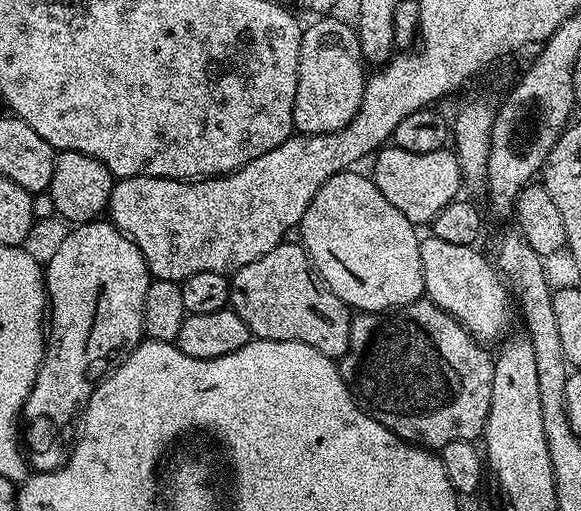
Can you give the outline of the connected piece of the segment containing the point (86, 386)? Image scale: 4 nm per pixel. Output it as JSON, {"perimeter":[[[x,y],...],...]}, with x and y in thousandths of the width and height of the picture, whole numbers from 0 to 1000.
{"perimeter":[[[179,427],[133,438],[117,452],[124,454],[105,466],[83,517],[79,509],[79,679],[38,808],[38,877],[62,924],[90,924],[115,910],[127,867],[124,828],[133,828],[167,751],[250,663],[248,593],[258,534],[234,476]]]}

